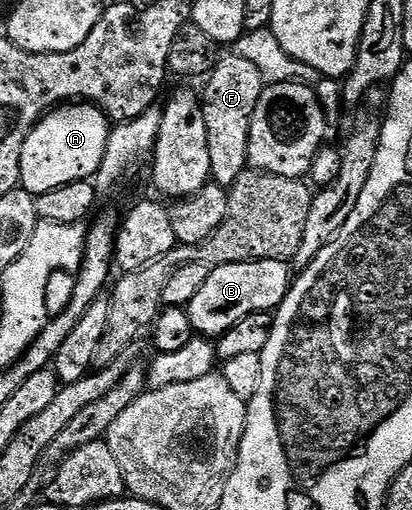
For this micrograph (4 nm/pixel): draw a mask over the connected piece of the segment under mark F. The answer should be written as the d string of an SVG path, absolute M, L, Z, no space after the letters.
M228 53L219 58L217 66L209 74L205 82L206 89L202 91L202 110L204 111L205 126L208 127L209 167L213 182L227 189L234 184L236 179L247 170L249 157L247 147L250 145L251 117L255 113L256 103L266 86L261 69L255 63L244 59L242 56Z

